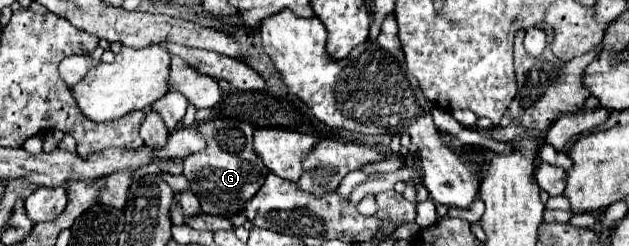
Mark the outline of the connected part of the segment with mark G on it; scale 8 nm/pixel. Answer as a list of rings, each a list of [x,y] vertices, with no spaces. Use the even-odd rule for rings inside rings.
[[[216,117],[200,123],[198,129],[204,133],[208,147],[192,157],[184,157],[184,177],[190,181],[190,189],[200,199],[204,213],[222,215],[226,219],[234,217],[264,185],[264,177],[270,173],[254,151],[254,127],[246,121]]]

